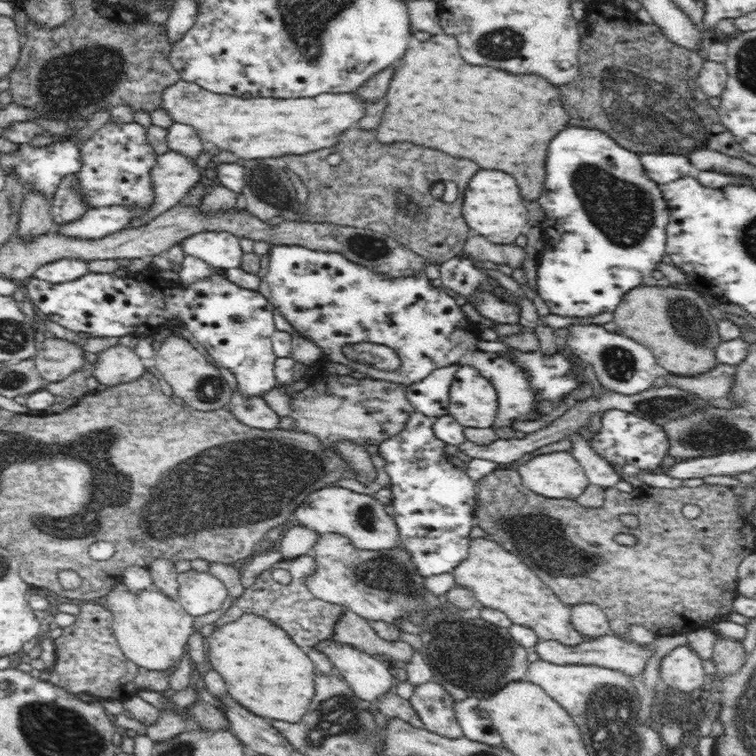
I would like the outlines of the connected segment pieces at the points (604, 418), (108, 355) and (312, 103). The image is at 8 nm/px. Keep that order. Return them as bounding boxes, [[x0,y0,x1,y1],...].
[[592,408,669,473],[92,343,148,386],[161,80,366,159]]

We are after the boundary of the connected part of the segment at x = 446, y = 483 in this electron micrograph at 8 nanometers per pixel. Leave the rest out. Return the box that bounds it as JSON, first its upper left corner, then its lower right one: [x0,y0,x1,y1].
[378,412,476,577]

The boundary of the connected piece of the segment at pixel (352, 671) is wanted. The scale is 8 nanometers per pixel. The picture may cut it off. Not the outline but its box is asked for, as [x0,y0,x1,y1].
[313,638,394,702]

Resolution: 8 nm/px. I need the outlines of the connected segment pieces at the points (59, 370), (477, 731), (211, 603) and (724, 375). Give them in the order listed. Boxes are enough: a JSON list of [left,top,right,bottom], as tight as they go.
[[33,337,84,382],[454,697,505,748],[177,570,227,617],[663,363,736,400]]

